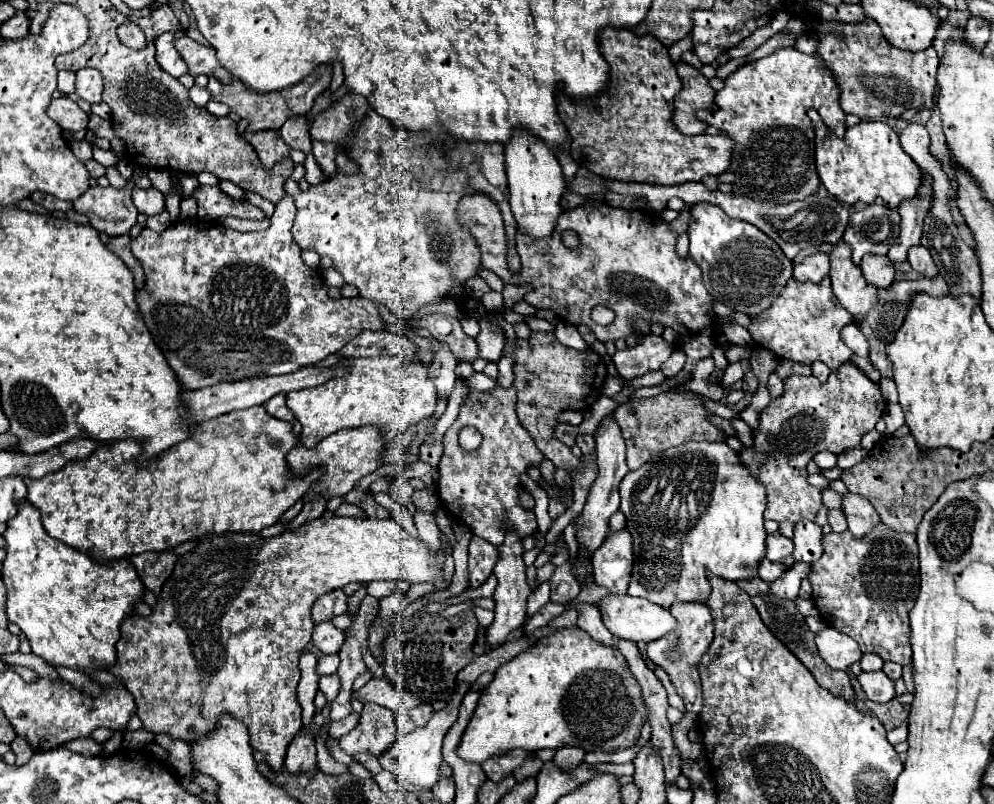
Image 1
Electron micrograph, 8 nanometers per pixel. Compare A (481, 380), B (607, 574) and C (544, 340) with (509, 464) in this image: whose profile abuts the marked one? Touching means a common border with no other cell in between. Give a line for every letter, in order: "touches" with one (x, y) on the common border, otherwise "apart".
A: touches (480, 391)
B: apart
C: touches (531, 436)

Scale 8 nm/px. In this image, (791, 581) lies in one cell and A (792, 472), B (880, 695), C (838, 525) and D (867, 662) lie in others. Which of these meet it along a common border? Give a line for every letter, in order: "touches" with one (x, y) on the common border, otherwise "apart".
A: apart
B: apart
C: apart
D: apart

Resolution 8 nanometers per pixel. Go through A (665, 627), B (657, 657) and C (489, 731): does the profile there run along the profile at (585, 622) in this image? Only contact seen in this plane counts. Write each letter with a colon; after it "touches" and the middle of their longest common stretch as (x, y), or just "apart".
A: touches (604, 624)
B: apart
C: touches (593, 639)

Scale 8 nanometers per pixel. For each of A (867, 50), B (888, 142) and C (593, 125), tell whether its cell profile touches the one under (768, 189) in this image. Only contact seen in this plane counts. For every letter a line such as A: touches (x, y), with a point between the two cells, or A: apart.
A: touches (835, 80)
B: touches (825, 123)
C: touches (733, 147)

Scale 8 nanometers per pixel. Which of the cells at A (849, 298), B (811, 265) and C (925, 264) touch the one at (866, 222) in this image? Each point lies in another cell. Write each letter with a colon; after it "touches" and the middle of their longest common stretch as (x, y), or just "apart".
A: touches (851, 252)
B: apart
C: apart

